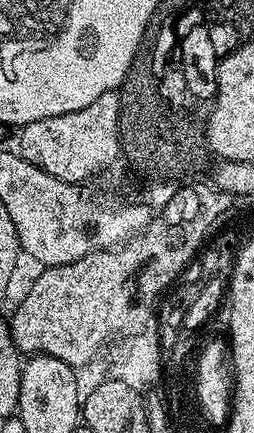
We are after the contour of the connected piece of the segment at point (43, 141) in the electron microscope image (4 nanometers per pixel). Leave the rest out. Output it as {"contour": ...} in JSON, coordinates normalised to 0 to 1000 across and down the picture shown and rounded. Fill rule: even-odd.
{"contour":[[[445,222],[323,245],[276,263],[185,268],[150,282],[118,282],[75,298],[79,335],[71,349],[102,374],[244,411],[244,420],[327,427],[374,397],[425,388],[476,358],[469,236]]]}

